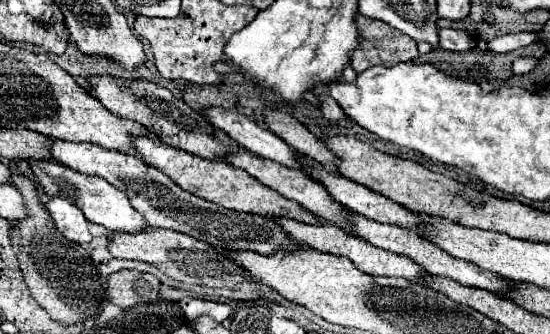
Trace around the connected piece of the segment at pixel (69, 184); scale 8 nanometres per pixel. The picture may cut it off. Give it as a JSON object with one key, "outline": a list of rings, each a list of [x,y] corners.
{"outline":[[[30,159],[28,163],[30,163],[32,173],[42,183],[46,195],[64,197],[66,201],[70,201],[72,205],[82,209],[82,213],[86,215],[88,221],[102,225],[110,231],[120,231],[120,233],[136,233],[136,231],[144,231],[150,227],[148,221],[144,221],[144,217],[140,213],[136,213],[136,209],[132,209],[126,193],[122,193],[120,189],[114,189],[108,181],[104,181],[100,177],[90,177],[84,173],[78,173],[56,161],[32,161]]]}

